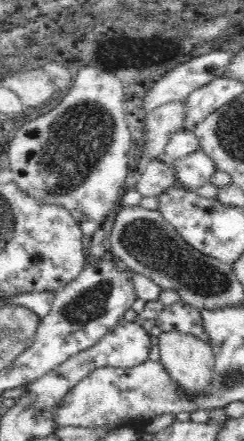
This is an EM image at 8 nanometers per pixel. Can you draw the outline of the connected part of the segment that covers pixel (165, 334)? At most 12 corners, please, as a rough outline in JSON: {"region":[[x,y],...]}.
{"region":[[163,331],[159,361],[190,398],[211,386],[212,346],[191,333]]}

